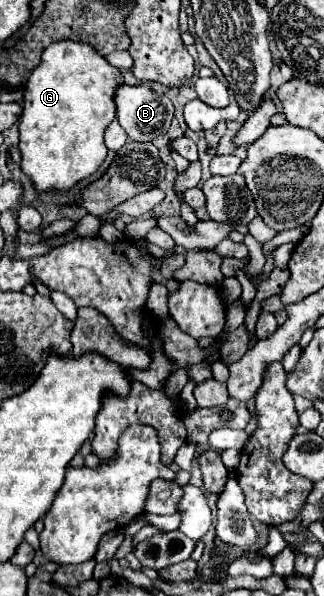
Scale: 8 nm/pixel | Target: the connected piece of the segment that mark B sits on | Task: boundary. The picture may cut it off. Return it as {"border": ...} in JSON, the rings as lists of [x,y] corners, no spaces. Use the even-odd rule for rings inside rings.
{"border":[[[147,86],[117,88],[117,118],[131,140],[151,142],[167,134],[173,120],[173,104],[167,96],[153,92]]]}

